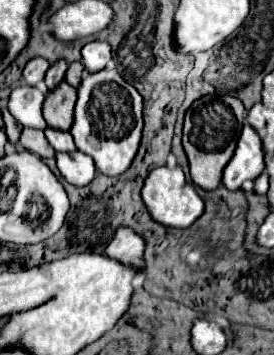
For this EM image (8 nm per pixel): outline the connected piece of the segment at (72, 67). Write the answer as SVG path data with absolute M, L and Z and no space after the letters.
M73 62L73 64L69 64L65 82L69 82L69 84L75 86L75 88L79 88L79 86L81 86L81 74L83 74L83 70L85 70L85 68L83 68L81 62Z

